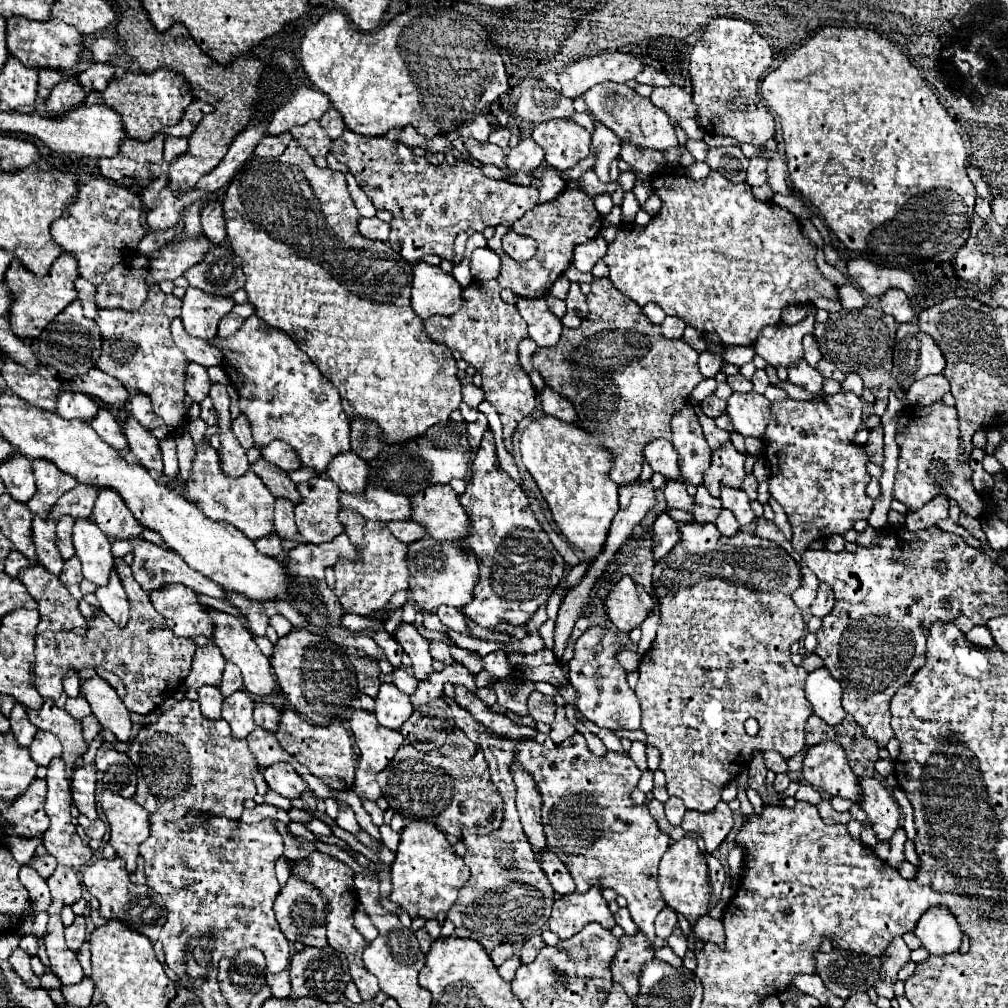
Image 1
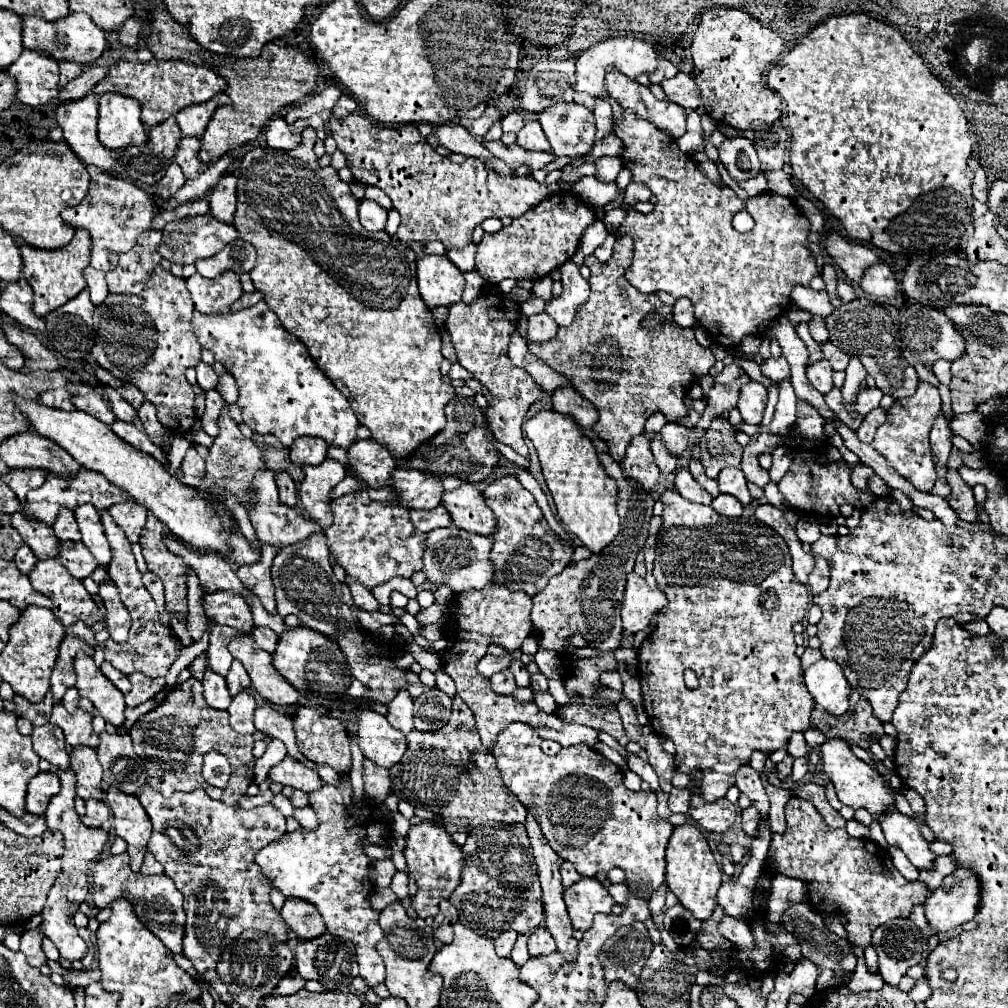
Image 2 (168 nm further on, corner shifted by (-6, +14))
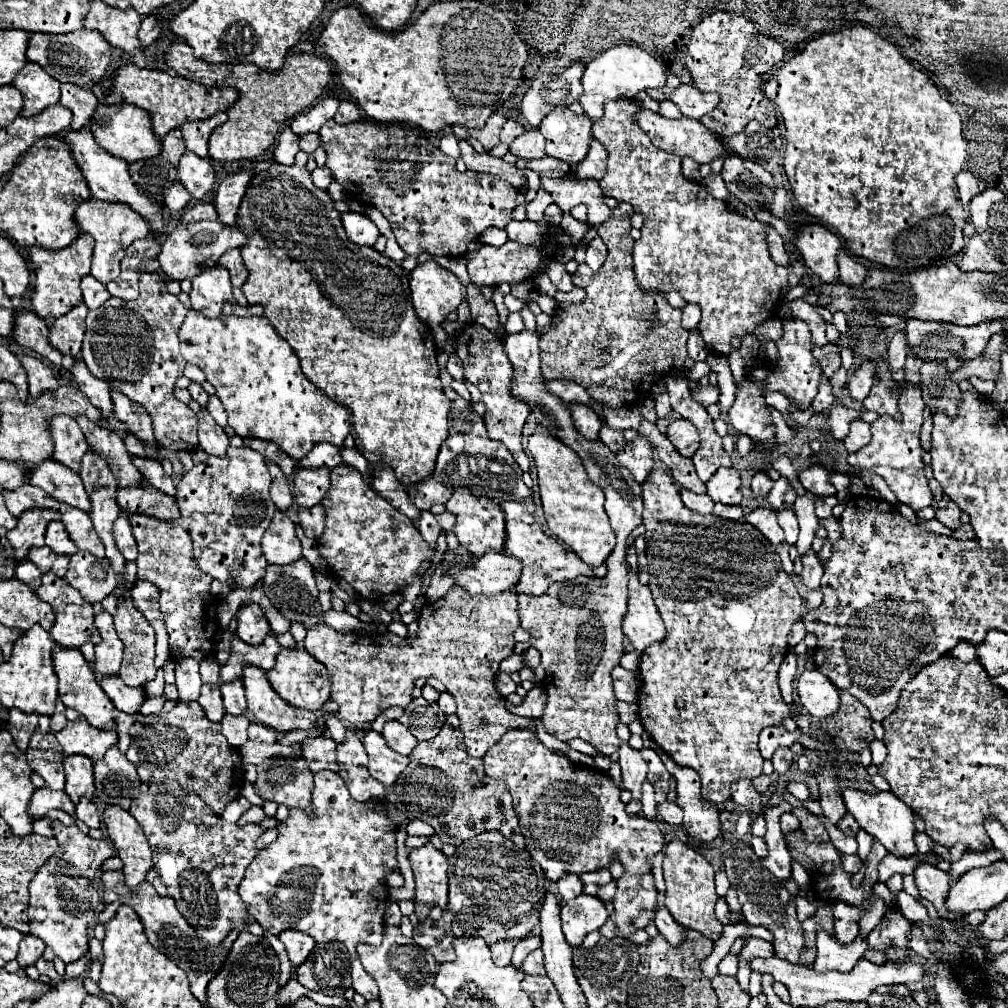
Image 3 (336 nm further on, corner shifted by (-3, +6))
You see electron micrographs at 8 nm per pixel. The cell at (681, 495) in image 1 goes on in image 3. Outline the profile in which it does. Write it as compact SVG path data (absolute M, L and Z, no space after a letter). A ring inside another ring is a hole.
M679 488L679 494L681 494L681 500L683 504L693 510L693 512L699 512L699 514L709 514L713 512L713 500L707 496L707 494L693 494L685 488Z

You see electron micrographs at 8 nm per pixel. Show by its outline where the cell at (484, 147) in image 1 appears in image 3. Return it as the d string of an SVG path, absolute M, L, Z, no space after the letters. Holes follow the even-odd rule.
M541 158L541 160L517 160L515 162L517 170L533 170L539 176L547 176L547 178L559 178L567 172L575 172L575 166L569 166L567 162L557 162L557 158Z

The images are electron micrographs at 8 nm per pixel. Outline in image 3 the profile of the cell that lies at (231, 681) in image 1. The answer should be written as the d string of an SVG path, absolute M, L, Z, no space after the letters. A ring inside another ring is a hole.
M241 680L221 684L221 694L225 700L225 710L229 714L243 714L245 712L247 700L245 700L245 686Z

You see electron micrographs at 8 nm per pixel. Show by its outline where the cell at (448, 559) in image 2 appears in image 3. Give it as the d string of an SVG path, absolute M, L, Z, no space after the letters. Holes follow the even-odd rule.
M463 546L455 548L455 550L445 550L443 554L443 568L447 574L453 576L455 584L465 588L469 594L477 596L477 594L487 594L487 596L495 596L499 592L505 592L509 588L515 586L517 578L519 578L519 566L521 562L497 552L497 550L489 550L483 556L475 556L471 552L467 552Z

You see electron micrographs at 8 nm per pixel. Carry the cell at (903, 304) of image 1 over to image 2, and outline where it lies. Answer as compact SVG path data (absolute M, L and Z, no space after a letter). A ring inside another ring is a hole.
M876 262L876 266L870 266L858 284L866 294L872 294L872 296L894 298L900 292L900 284L896 282L892 270L882 262Z

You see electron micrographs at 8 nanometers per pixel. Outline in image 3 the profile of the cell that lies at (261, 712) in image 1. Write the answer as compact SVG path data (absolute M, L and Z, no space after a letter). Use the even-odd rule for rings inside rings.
M251 724L249 726L249 738L265 742L265 744L273 744L273 742L277 742L277 732L269 726L263 726L263 724Z

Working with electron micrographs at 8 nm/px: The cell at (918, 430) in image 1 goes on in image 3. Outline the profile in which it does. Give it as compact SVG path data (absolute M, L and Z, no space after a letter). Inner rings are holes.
M907 382L907 386L899 394L901 418L895 420L889 414L879 416L871 424L871 434L873 434L871 442L867 446L863 446L859 452L849 454L849 458L847 458L849 466L853 466L853 468L857 466L861 470L869 470L869 472L883 476L887 486L891 488L891 492L897 496L897 500L901 504L911 506L915 512L933 504L931 490L929 490L927 478L923 474L923 448L919 442L921 424L923 424L923 410L925 410L925 404L921 398L921 386Z

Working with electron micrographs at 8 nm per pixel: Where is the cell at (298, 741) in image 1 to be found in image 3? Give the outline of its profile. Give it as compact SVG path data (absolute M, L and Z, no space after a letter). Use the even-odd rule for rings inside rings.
M327 736L305 738L301 744L301 756L313 774L321 770L339 772L337 744L333 738L327 738Z

